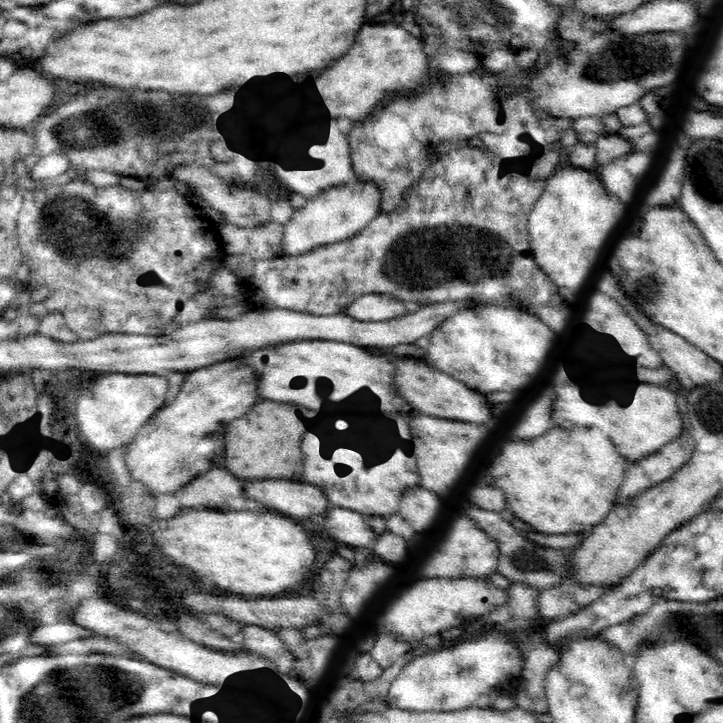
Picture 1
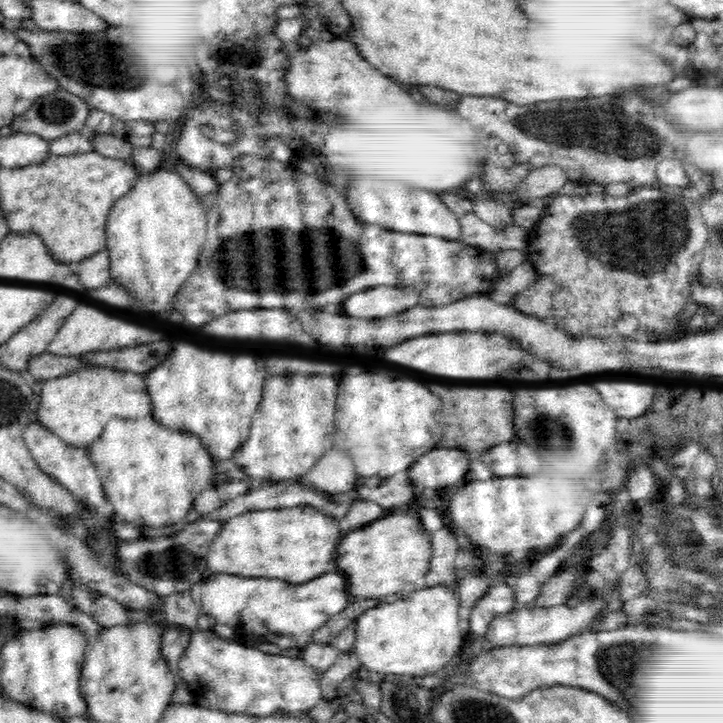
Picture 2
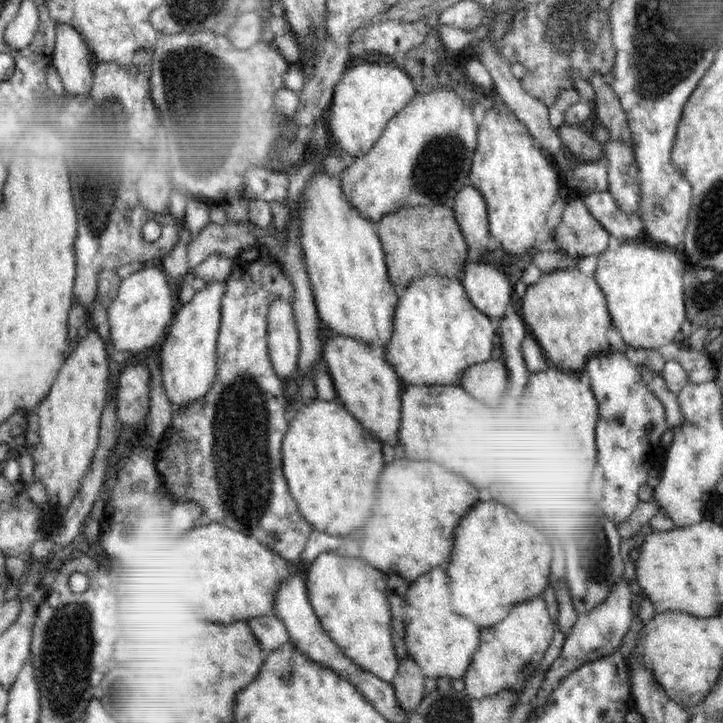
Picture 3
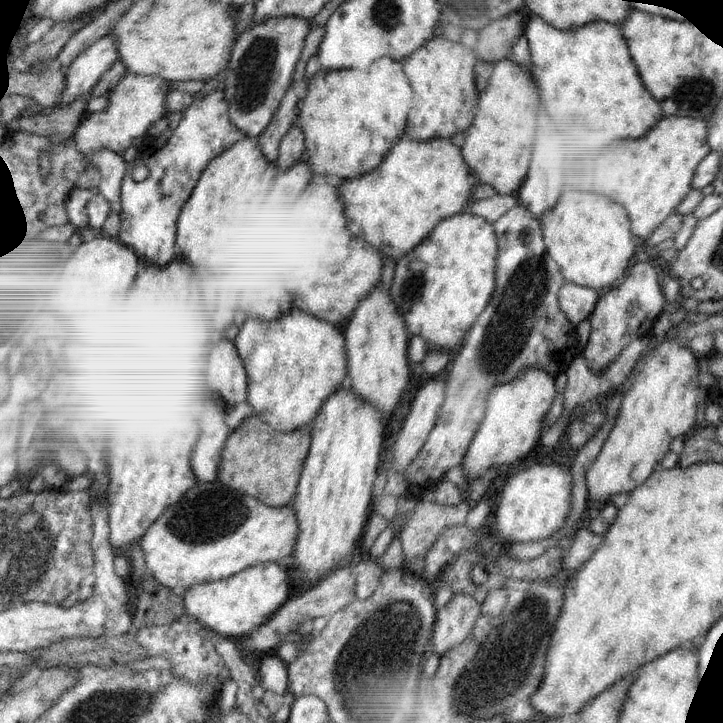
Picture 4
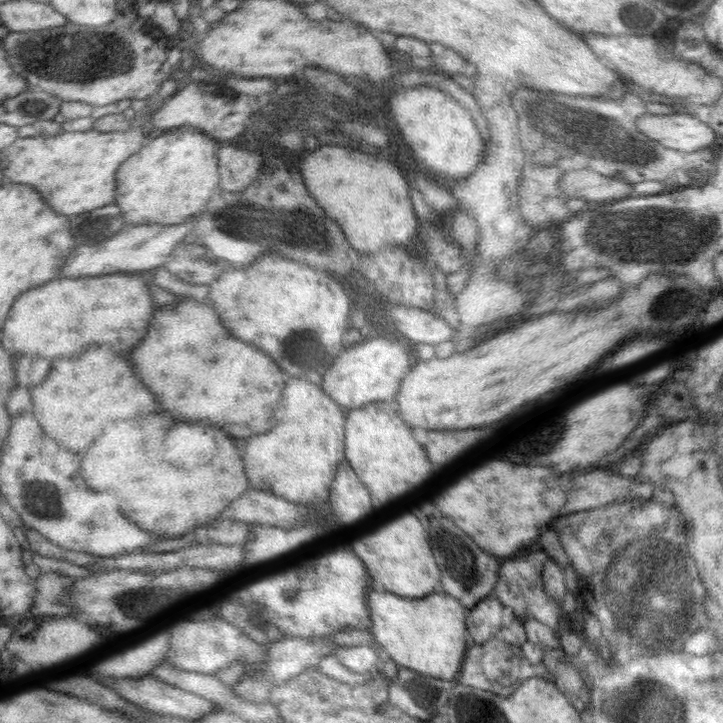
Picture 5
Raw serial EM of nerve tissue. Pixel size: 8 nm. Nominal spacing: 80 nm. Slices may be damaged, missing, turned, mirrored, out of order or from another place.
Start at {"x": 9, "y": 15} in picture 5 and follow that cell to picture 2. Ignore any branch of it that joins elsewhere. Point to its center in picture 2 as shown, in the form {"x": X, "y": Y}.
{"x": 49, "y": 14}

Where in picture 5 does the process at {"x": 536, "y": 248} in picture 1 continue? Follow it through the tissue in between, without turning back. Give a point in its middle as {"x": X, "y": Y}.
{"x": 165, "y": 179}

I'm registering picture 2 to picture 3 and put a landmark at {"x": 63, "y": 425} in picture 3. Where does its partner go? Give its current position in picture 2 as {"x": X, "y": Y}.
{"x": 322, "y": 69}

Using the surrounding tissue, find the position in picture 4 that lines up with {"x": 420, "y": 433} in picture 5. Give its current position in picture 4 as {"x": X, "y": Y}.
{"x": 312, "y": 432}

